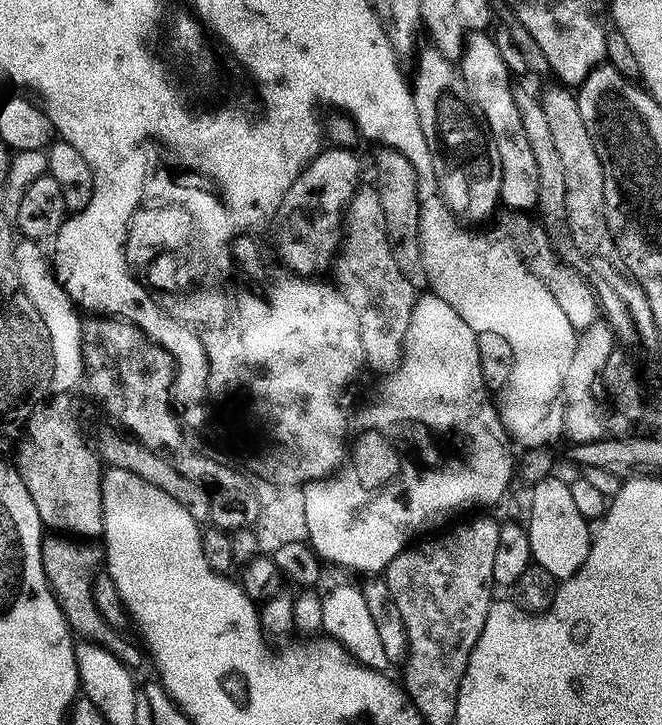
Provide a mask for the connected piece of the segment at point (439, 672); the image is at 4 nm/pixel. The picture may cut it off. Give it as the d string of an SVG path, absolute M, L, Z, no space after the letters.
M476 520L453 532L445 531L441 540L429 539L425 548L417 552L403 552L394 558L394 562L390 562L386 573L388 592L392 595L392 604L408 635L408 665L404 668L402 686L410 686L407 693L415 708L420 698L418 694L424 694L422 698L428 698L428 694L444 696L450 700L450 704L456 704L460 696L460 683L464 680L468 662L482 638L486 618L494 603L494 558L500 548L500 530L501 525L492 520Z

